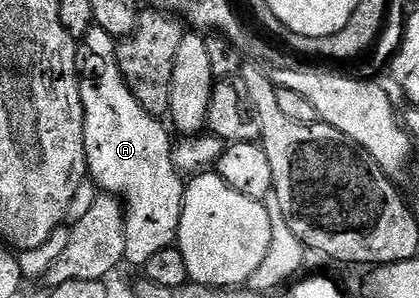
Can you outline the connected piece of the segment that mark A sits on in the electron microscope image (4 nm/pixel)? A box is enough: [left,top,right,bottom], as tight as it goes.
[78,27,184,267]

